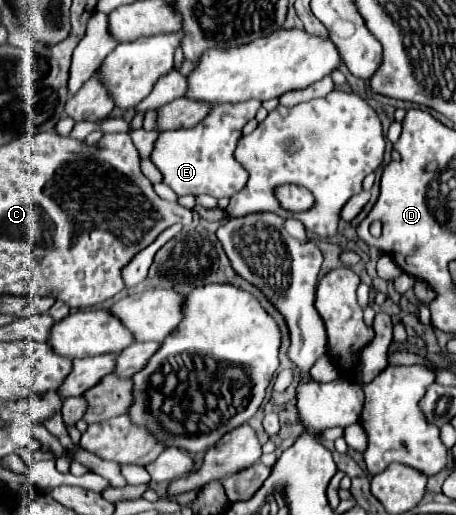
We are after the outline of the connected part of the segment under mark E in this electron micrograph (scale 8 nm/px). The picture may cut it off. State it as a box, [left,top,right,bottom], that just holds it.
[150,100,262,198]

